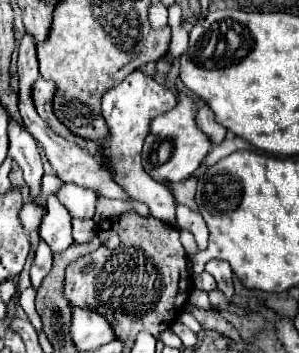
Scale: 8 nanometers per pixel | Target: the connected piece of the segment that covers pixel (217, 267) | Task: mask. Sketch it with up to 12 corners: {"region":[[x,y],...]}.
{"region":[[209,261],[205,271],[217,281],[231,303],[235,297],[233,271],[227,261]]}

